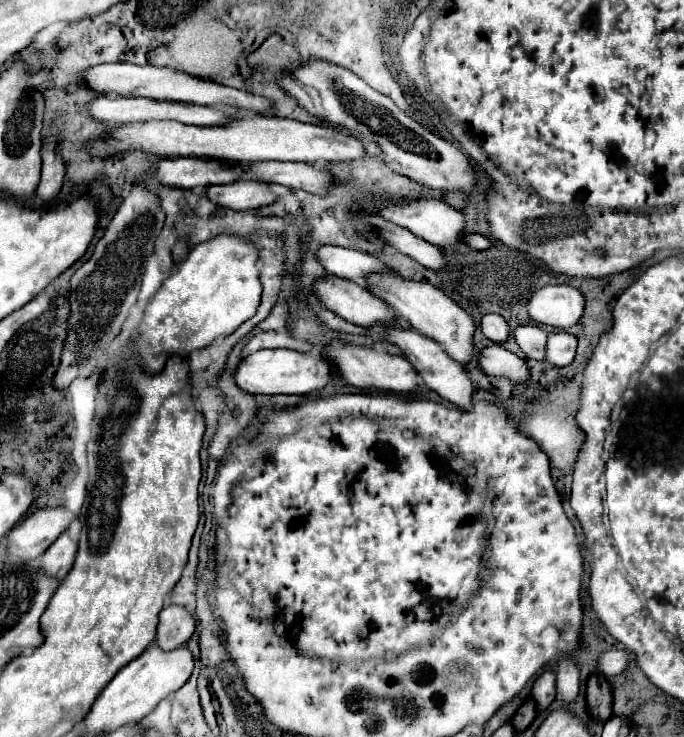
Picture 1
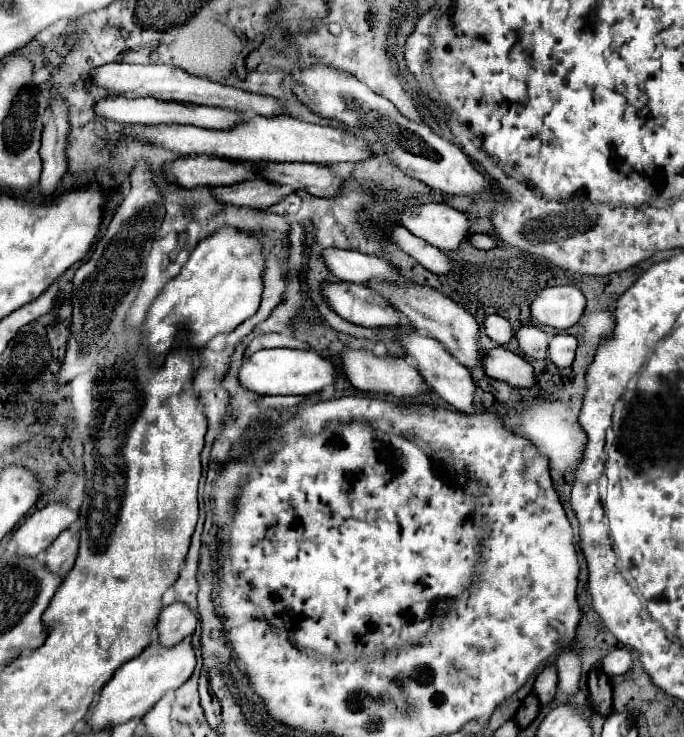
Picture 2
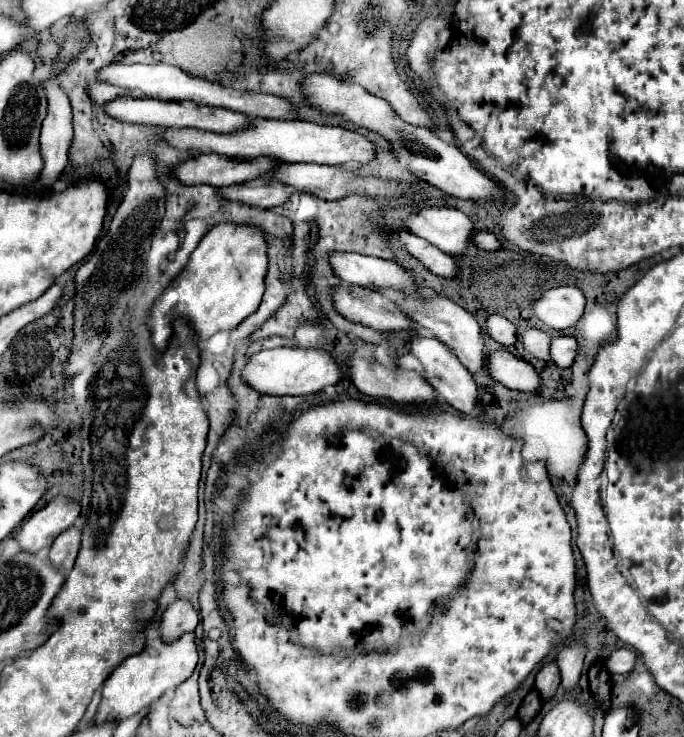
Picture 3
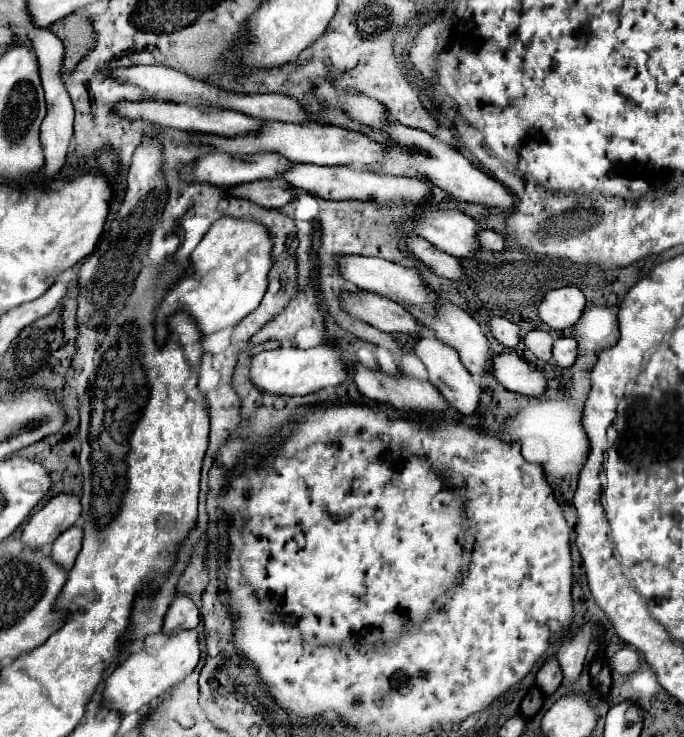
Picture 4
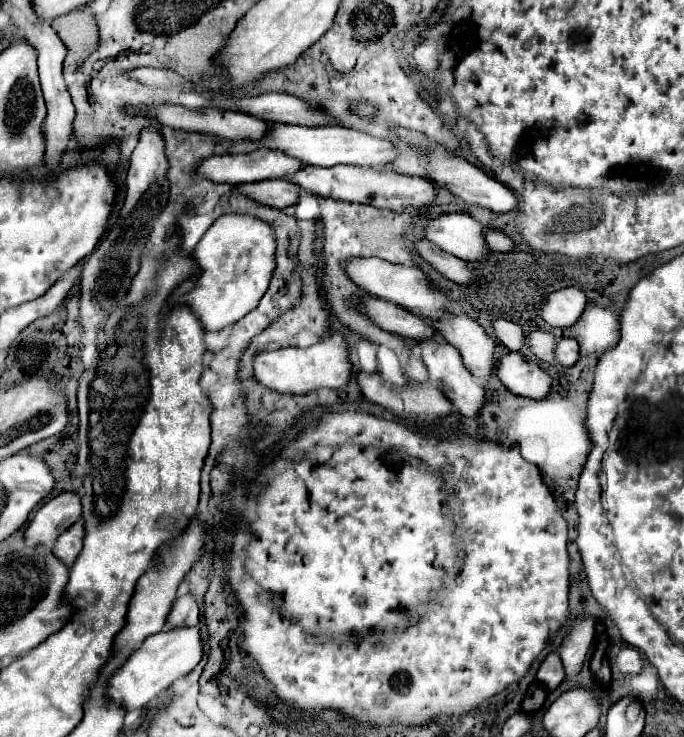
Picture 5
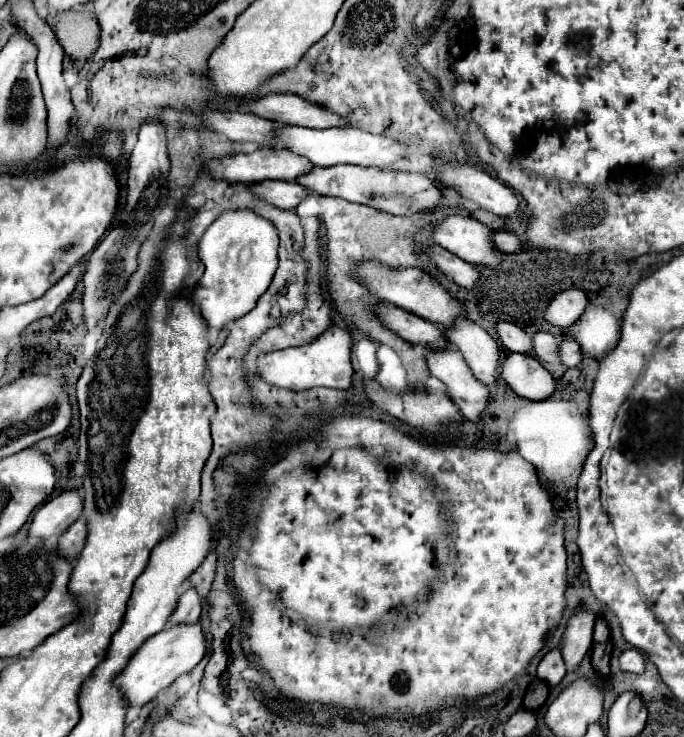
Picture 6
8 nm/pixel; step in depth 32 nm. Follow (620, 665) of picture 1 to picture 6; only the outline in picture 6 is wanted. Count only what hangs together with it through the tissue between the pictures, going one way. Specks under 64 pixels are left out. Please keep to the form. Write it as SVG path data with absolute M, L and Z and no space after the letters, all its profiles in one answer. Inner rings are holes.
M624 650L624 664L622 664L624 672L634 672L634 674L642 674L644 672L644 658L638 650Z

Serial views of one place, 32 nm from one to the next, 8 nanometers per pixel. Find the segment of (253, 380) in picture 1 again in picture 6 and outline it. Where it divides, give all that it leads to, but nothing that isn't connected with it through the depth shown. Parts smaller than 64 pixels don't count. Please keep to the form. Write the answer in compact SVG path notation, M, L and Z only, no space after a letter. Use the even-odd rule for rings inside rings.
M328 328L314 344L284 348L276 352L262 354L258 358L258 374L260 378L276 388L284 390L310 390L318 386L326 388L348 388L352 380L352 364L350 364L350 334L344 328Z

